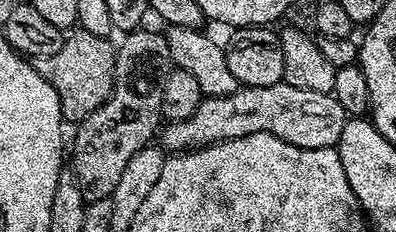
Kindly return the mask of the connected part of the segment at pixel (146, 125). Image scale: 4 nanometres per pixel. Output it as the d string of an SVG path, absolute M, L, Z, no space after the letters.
M148 29L123 35L124 43L116 46L116 89L106 104L75 127L76 139L70 142L70 171L86 203L111 198L126 164L130 164L130 156L149 145L161 129L162 92L174 67L167 37Z

